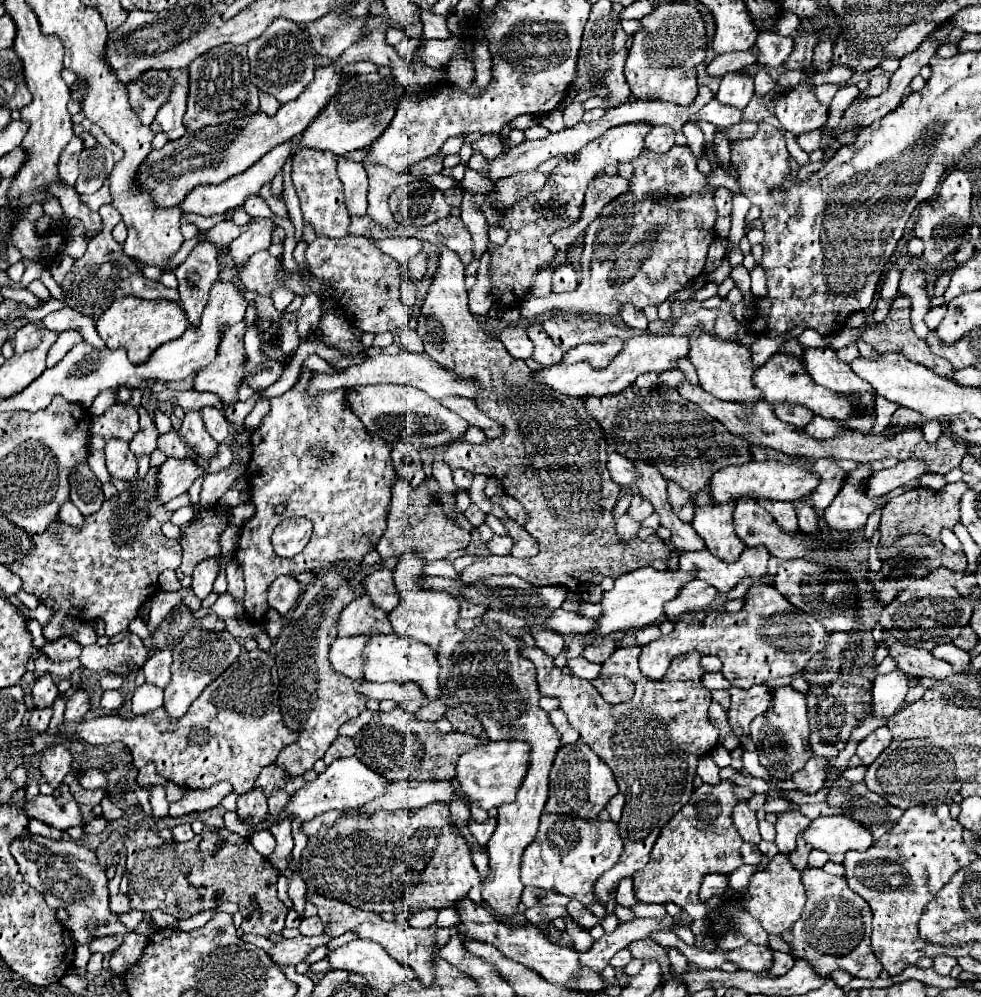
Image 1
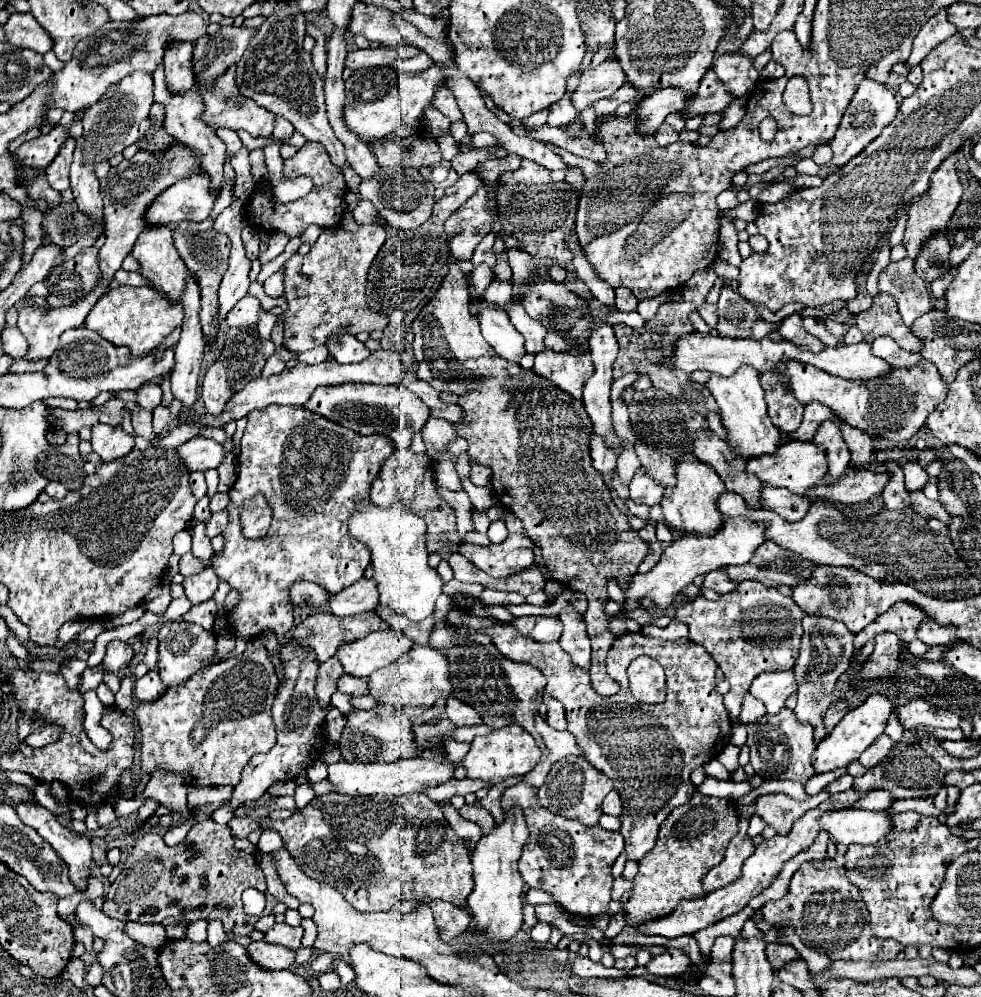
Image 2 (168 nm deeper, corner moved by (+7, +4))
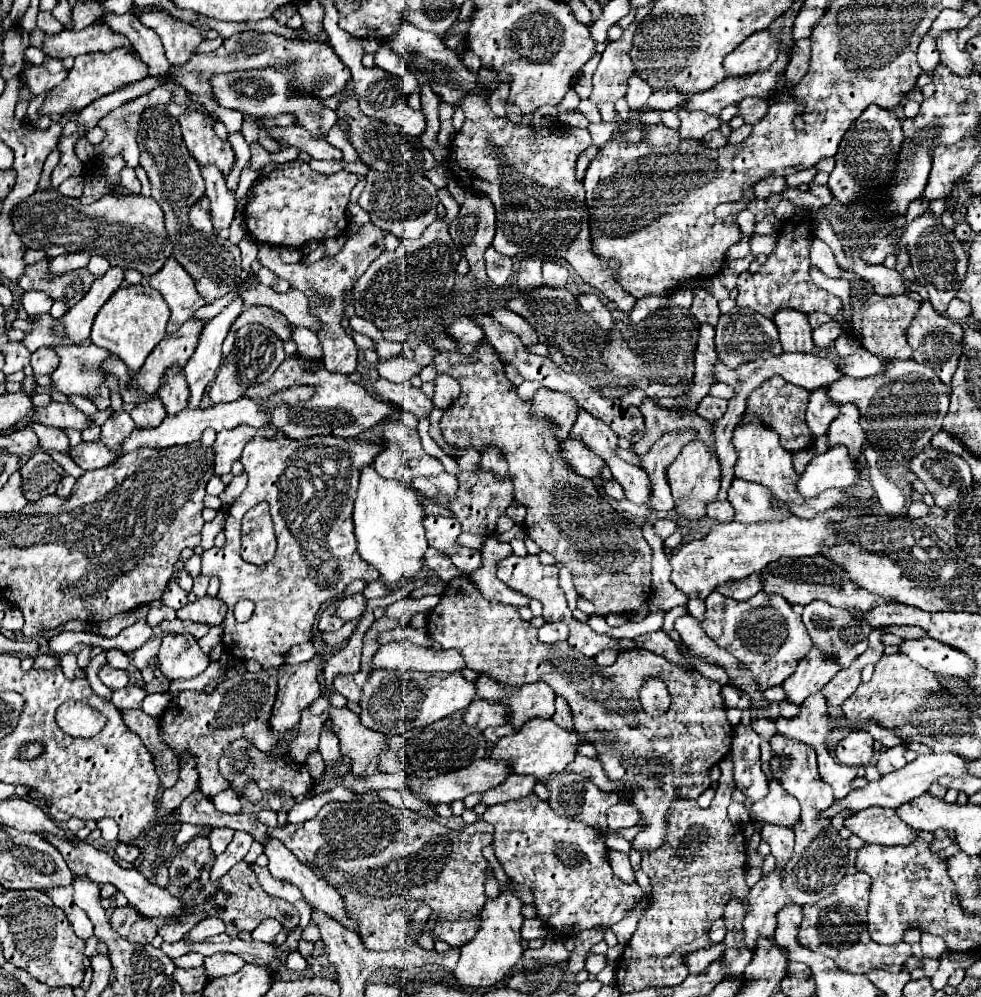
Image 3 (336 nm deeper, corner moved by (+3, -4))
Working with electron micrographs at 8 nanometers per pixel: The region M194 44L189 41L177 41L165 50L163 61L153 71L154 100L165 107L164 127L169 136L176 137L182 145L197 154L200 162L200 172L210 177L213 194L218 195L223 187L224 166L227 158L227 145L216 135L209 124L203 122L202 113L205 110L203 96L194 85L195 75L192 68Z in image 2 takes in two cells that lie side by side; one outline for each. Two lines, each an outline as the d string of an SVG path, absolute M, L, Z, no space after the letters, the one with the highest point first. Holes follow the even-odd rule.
M177 41L165 50L163 61L166 88L176 94L186 93L192 89L195 75L192 68L194 44L189 41Z
M160 63L152 73L154 79L154 100L165 107L164 127L169 136L176 137L182 145L197 154L200 162L200 172L210 177L210 186L213 194L218 195L223 187L224 166L227 158L227 145L216 135L216 131L209 124L203 122L202 113L205 110L203 96L195 86L186 93L176 94L166 88L164 63Z

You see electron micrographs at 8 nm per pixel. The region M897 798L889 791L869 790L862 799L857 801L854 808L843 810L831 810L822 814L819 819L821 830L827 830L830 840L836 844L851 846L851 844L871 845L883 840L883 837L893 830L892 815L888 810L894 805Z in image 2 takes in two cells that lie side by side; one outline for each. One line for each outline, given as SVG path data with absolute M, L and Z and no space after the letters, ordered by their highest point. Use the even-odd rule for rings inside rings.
M880 789L869 790L864 794L862 799L857 801L854 808L866 809L875 812L888 812L892 805L894 805L895 801L897 801L897 798L895 798L895 796L893 796L889 791Z
M859 808L827 811L819 824L821 830L827 830L830 840L847 846L878 843L893 830L892 815L888 812Z

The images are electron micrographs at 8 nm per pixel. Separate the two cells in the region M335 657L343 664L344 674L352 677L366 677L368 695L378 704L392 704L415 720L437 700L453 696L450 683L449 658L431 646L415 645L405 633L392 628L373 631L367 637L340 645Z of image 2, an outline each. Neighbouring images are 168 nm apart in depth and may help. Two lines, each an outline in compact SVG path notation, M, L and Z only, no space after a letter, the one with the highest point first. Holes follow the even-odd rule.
M400 630L373 631L367 637L340 645L335 657L343 664L344 674L366 677L410 653L415 643Z
M418 644L394 663L373 672L368 676L367 684L368 695L373 696L378 704L392 704L394 710L405 713L410 720L415 720L423 711L433 707L437 700L453 696L449 658L431 646Z

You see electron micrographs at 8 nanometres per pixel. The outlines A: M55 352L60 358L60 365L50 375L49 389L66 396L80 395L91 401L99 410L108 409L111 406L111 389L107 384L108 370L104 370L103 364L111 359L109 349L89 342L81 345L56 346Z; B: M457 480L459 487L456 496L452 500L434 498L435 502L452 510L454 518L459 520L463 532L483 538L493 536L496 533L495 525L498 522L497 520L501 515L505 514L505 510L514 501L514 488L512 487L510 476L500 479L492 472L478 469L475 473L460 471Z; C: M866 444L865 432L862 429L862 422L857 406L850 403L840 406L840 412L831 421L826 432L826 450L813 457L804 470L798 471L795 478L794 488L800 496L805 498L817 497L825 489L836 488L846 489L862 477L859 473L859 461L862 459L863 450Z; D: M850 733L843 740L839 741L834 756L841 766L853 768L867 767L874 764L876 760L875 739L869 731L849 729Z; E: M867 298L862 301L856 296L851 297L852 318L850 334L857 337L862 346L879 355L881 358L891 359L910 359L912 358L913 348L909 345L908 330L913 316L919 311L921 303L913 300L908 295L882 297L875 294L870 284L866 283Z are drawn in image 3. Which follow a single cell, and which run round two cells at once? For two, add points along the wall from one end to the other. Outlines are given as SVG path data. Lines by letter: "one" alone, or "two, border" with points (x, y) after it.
A: one
B: one
C: two, border (827, 447), (842, 444), (848, 454), (857, 462)
D: one
E: one

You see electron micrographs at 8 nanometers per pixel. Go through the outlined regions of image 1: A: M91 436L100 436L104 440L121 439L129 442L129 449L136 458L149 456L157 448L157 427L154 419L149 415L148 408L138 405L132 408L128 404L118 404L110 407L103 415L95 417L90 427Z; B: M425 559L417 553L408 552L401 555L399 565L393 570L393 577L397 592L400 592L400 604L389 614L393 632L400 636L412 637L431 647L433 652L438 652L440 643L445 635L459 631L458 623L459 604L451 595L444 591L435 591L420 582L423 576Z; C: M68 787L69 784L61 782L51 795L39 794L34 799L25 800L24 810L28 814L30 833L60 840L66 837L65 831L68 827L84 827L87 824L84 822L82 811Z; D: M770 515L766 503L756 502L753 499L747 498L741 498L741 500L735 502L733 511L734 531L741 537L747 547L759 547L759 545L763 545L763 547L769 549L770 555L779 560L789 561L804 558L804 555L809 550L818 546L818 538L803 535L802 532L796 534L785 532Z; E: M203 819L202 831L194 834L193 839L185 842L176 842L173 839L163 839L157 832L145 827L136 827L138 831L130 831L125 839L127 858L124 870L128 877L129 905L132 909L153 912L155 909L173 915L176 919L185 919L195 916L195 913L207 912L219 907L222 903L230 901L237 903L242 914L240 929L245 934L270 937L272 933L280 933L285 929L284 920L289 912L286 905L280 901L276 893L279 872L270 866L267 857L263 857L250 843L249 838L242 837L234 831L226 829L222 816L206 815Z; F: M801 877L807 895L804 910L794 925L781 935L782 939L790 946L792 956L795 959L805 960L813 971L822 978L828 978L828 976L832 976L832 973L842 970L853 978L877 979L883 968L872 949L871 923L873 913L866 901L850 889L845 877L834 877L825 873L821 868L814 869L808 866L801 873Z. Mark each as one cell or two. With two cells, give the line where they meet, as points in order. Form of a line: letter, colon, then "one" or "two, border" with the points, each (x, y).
A: two, border (135, 408), (140, 428), (129, 442)
B: one
C: two, border (29, 818), (36, 818), (64, 832)
D: one
E: one
F: one

